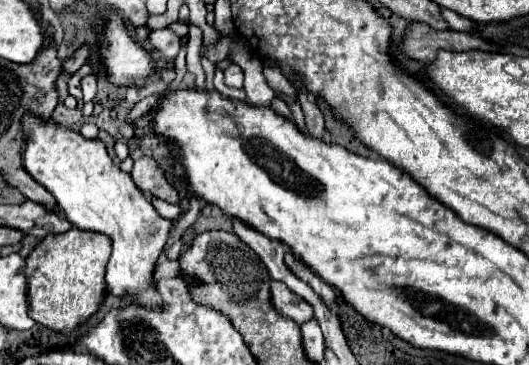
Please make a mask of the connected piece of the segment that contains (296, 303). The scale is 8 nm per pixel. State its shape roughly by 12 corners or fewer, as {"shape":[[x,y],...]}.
{"shape":[[270,280],[270,302],[298,326],[314,318],[312,306],[284,282]]}

